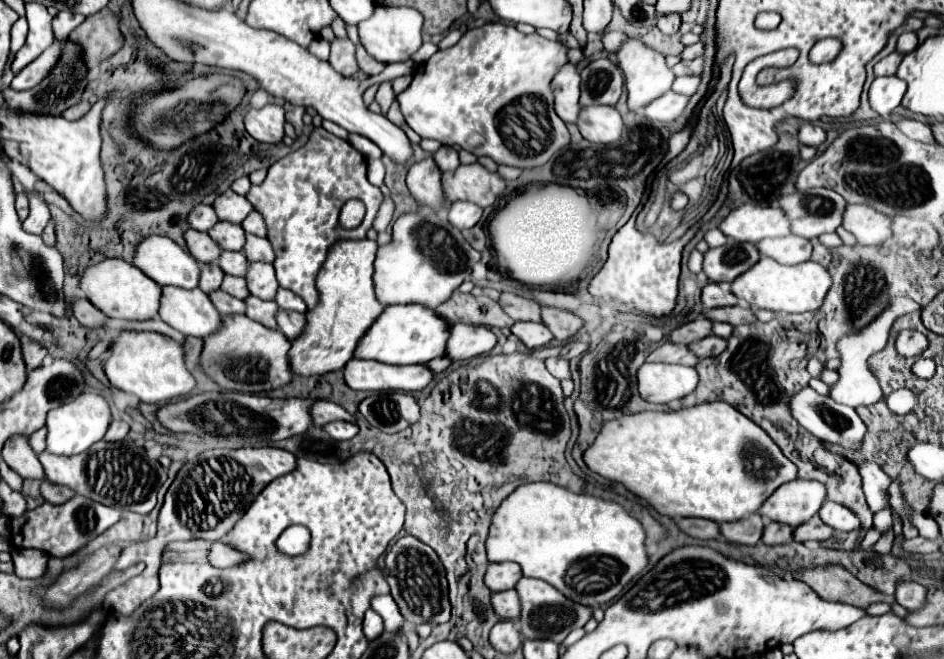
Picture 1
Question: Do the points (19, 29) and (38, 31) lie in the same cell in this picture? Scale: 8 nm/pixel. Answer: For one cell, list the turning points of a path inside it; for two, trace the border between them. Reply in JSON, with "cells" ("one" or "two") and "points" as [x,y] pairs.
{"cells":"two","points":[[14,55],[17,52],[19,52],[19,50],[25,45],[26,42],[26,37],[28,34],[28,22],[26,18]]}

